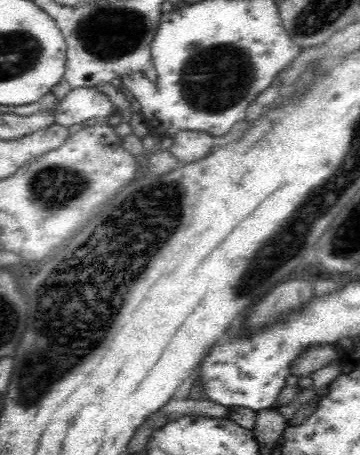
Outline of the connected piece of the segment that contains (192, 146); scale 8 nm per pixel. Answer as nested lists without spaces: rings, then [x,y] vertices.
[[[180,131],[173,137],[174,142],[168,149],[181,164],[193,163],[204,158],[212,148],[212,136],[200,131]]]

